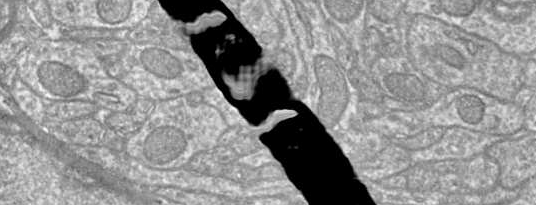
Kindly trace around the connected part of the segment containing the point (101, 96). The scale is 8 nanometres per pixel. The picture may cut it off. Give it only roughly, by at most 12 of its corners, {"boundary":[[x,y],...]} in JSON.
{"boundary":[[36,39],[18,77],[52,102],[130,112],[139,97],[74,39]]}

